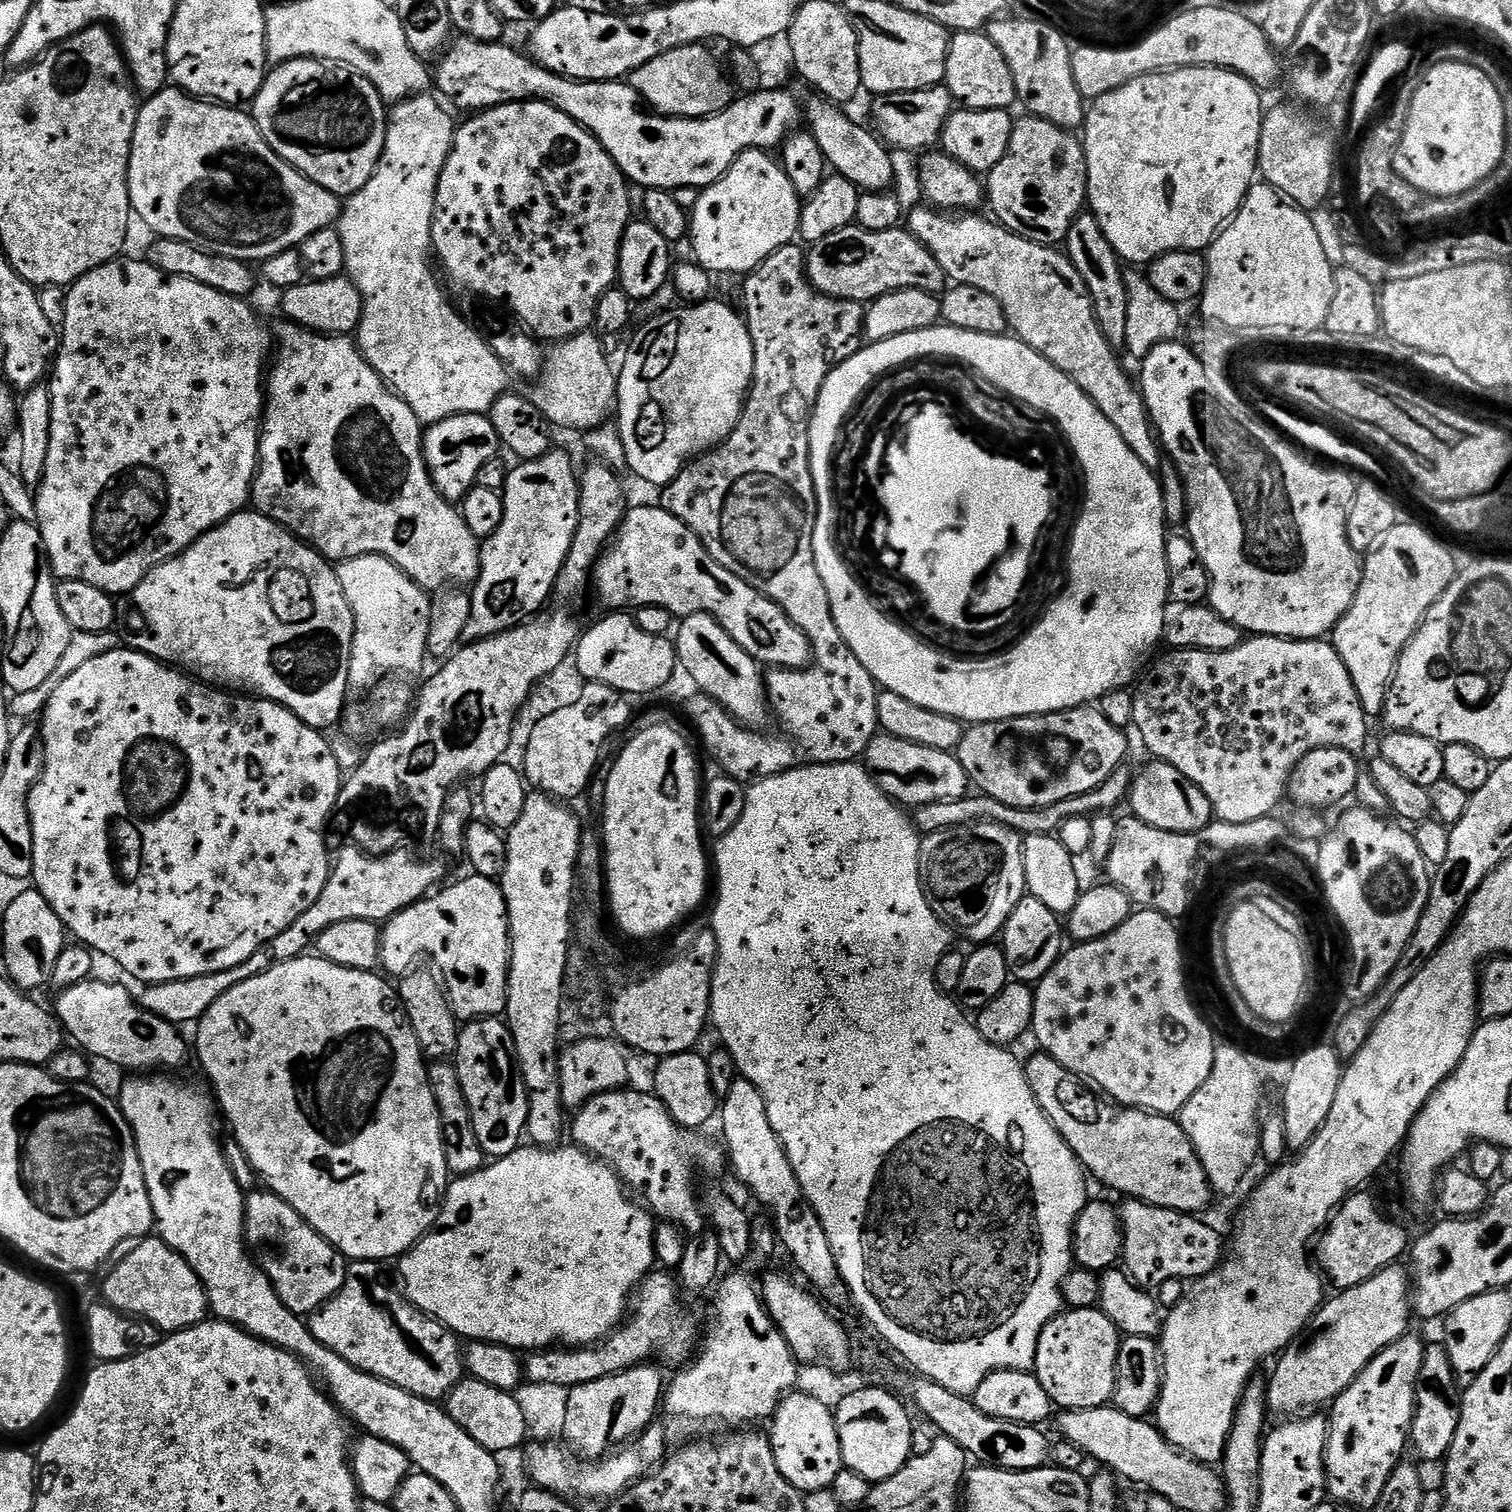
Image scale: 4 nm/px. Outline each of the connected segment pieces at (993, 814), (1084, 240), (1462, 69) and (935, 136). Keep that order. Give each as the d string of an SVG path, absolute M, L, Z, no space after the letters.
M1121 770L1110 774L1102 786L1090 790L1081 796L1066 798L1057 804L1051 804L1045 808L1011 808L1006 806L1006 802L998 802L994 798L983 794L969 794L960 800L943 800L942 802L930 802L921 804L915 809L914 823L917 832L927 834L929 832L941 832L947 828L958 828L961 824L975 824L977 822L991 822L1001 824L1007 828L1013 828L1019 832L1021 837L1026 836L1047 836L1049 834L1059 833L1063 824L1075 816L1091 817L1093 814L1099 814L1105 810L1116 810L1120 803L1125 803L1129 795L1134 776L1130 771Z
M1081 211L1076 221L1070 226L1066 241L1066 255L1069 262L1078 270L1078 274L1082 274L1082 282L1086 282L1086 290L1092 299L1096 321L1106 342L1110 342L1110 346L1114 349L1123 349L1126 344L1126 318L1129 315L1124 281L1125 269L1122 267L1120 257L1116 255L1114 246L1106 242L1106 234L1102 234L1102 226L1091 211Z
M1446 62L1427 70L1410 102L1394 166L1425 197L1457 196L1481 184L1502 162L1506 143L1502 98L1494 82L1469 64Z
M937 86L934 88L923 88L921 92L891 92L888 96L877 95L872 104L872 120L874 131L889 149L901 148L904 152L916 152L919 148L928 148L939 145L940 131L954 111L952 93L947 87Z

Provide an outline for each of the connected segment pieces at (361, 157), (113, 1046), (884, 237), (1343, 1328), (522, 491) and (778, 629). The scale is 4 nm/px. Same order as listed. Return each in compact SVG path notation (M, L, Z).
M287 60L285 64L277 64L264 77L264 84L260 88L256 99L251 101L250 115L256 121L258 130L266 138L266 142L274 151L283 158L287 164L294 166L303 176L310 178L318 186L330 190L334 195L341 198L353 196L374 174L374 170L380 161L380 155L386 142L386 130L388 129L388 112L386 111L386 101L378 94L378 90L355 68L350 68L346 64L335 64L332 60Z
M89 978L78 982L69 988L59 989L60 997L56 1000L54 1015L60 1022L61 1028L69 1037L77 1040L79 1047L89 1057L97 1056L108 1064L117 1064L120 1068L129 1068L132 1074L152 1074L157 1070L172 1070L168 1068L180 1068L190 1060L190 1044L180 1037L181 1029L175 1024L158 1018L158 1014L150 1014L138 1002L135 995L131 996L120 984L111 984L108 980L96 980Z
M849 226L834 234L826 234L826 238L822 238L807 249L806 267L808 281L819 292L843 300L871 302L878 299L879 296L907 288L940 294L946 288L946 277L942 266L938 266L938 258L934 258L934 254L930 254L930 250L926 250L926 246L922 246L922 242L918 242L918 238L914 238L911 232L900 226L881 232L871 232L859 226Z
M1400 1262L1392 1264L1358 1286L1337 1291L1333 1300L1332 1297L1325 1299L1303 1335L1279 1353L1275 1361L1276 1369L1273 1370L1272 1377L1267 1377L1269 1413L1276 1415L1277 1412L1284 1416L1280 1418L1296 1418L1309 1410L1319 1409L1316 1408L1319 1404L1331 1405L1356 1381L1358 1374L1366 1370L1366 1366L1377 1354L1409 1335L1408 1315L1412 1316L1414 1312L1414 1304L1410 1299L1414 1284L1410 1279L1409 1269L1404 1269L1402 1265Z
M559 446L545 456L526 460L507 473L502 489L504 517L502 526L493 536L483 541L480 550L480 573L471 585L472 613L464 630L465 637L487 638L497 636L508 628L523 624L545 607L548 595L553 595L556 579L572 548L572 539L580 521L580 482L577 469L572 469L572 456Z
M656 506L656 508L629 507L627 511L625 511L624 520L621 522L618 529L618 535L609 543L604 555L596 562L594 580L595 583L596 580L600 583L600 600L608 607L608 610L628 610L628 607L631 609L633 606L636 608L658 606L659 608L666 609L666 611L672 613L673 617L676 618L693 616L699 612L704 612L707 616L714 617L726 630L726 634L730 634L730 638L734 638L734 642L738 642L738 646L742 646L742 650L746 650L746 654L753 656L756 663L761 666L771 666L772 668L807 668L814 659L810 642L801 628L799 628L773 600L768 596L765 596L764 593L758 591L754 585L748 584L742 578L738 578L733 572L726 570L726 566L722 566L718 563L718 561L716 561L716 559L714 559L706 550L704 543L699 540L681 520L674 518L674 514L667 512L663 506Z

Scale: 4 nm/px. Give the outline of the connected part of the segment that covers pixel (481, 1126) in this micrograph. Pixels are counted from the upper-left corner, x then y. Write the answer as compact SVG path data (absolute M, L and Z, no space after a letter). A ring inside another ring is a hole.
M481 1018L465 1023L454 1053L454 1063L468 1103L474 1134L478 1138L478 1146L482 1146L485 1157L499 1158L515 1152L521 1147L528 1127L528 1088L522 1078L520 1059L507 1023L500 1018Z

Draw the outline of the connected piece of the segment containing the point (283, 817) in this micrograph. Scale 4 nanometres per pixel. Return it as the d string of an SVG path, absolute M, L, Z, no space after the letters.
M128 646L90 658L78 666L70 678L58 682L58 690L50 694L39 721L44 739L44 769L30 790L28 813L34 834L34 866L30 877L35 891L50 902L54 914L62 918L65 929L72 932L83 947L93 953L109 956L128 976L141 980L141 985L178 982L206 974L218 974L234 966L242 966L250 954L271 944L286 926L306 914L328 881L330 856L324 841L324 827L336 810L342 770L330 740L323 731L303 724L289 708L272 700L233 694L203 683L175 667Z

